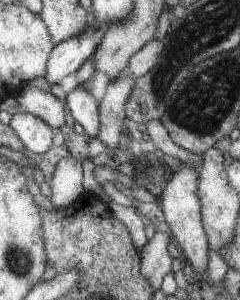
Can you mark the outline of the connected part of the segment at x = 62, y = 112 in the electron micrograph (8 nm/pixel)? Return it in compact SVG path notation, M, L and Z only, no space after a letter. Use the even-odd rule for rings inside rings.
M28 85L24 86L24 91L21 91L16 98L19 103L18 112L33 113L53 128L65 127L66 107L52 92L44 92Z

